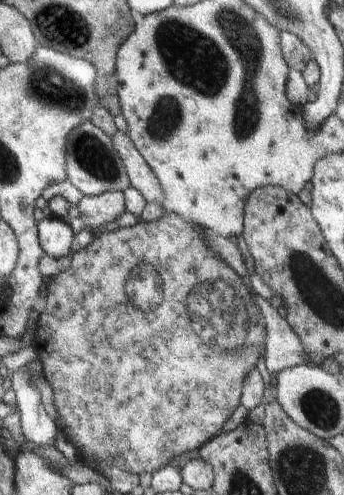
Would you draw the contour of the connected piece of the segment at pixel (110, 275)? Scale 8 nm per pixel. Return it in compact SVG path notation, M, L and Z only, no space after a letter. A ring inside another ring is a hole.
M168 212L152 222L139 219L139 222L131 228L111 227L96 233L94 241L74 255L72 267L48 282L48 305L42 314L42 323L39 322L36 343L44 359L42 363L46 367L45 376L56 391L56 405L63 421L64 434L78 449L80 460L102 474L105 469L114 466L139 476L140 473L152 473L166 465L180 463L188 452L200 448L221 433L222 425L241 404L242 386L246 374L256 365L260 356L265 357L264 320L253 302L248 286L241 276L220 260L205 244L207 236L206 233L202 235L201 232L201 226L191 224L178 214ZM134 281L142 281L142 285L150 285L150 289L154 289L154 297L158 297L158 293L162 293L164 289L162 305L158 305L158 309L150 309L150 301L146 301L146 297L134 297ZM144 415L148 415L146 425L142 419Z

